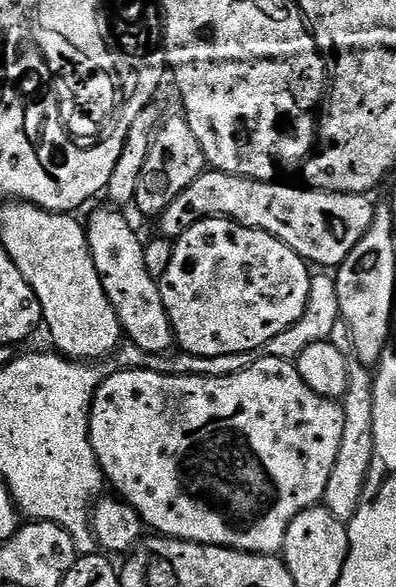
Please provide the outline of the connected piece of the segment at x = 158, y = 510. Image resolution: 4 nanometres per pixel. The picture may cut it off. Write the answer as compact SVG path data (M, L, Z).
M259 356L256 363L252 363L252 367L248 367L244 371L240 371L236 375L224 375L223 377L174 377L171 373L157 373L145 367L141 369L118 369L111 372L101 383L96 391L94 401L90 405L90 442L92 443L92 451L96 451L96 459L102 468L102 476L108 482L115 494L127 505L138 512L143 526L150 525L155 534L164 537L175 537L181 541L191 541L192 543L200 543L201 545L215 545L216 547L228 547L236 551L244 551L245 553L268 553L271 555L281 554L282 544L284 543L284 535L288 533L288 523L292 523L292 519L296 519L296 515L300 515L300 511L315 508L322 501L324 491L328 487L328 475L332 475L332 467L336 464L336 455L340 451L340 439L344 436L344 411L341 404L335 398L321 397L316 395L316 391L312 391L312 387L308 387L308 383L304 383L304 379L300 379L300 371L297 364L293 360L285 361L282 357L265 357Z

